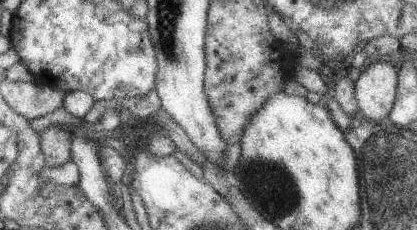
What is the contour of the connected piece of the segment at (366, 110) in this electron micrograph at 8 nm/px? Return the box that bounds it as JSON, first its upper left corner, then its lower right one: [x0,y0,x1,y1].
[354,61,397,121]

